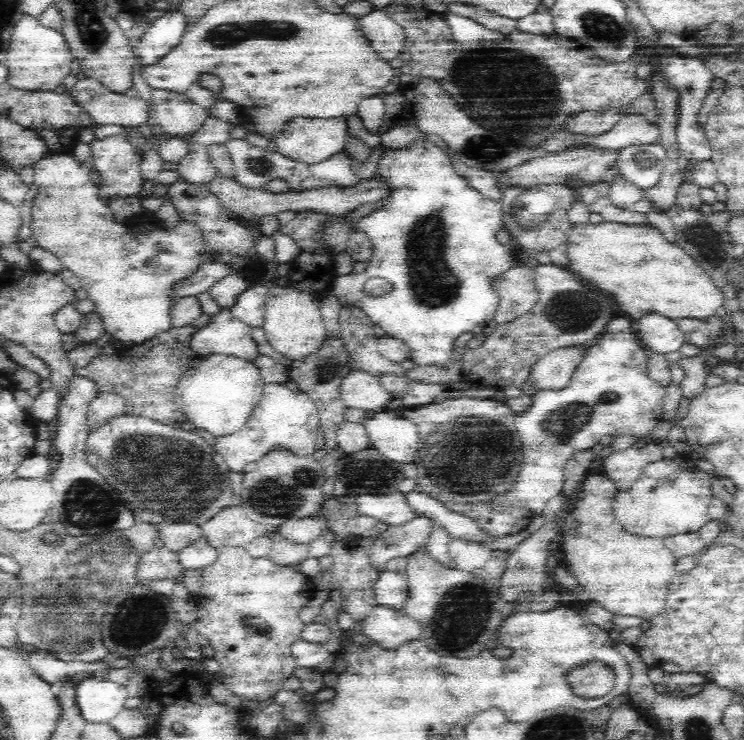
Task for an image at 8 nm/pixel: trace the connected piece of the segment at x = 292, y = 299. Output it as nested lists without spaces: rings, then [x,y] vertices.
[[[271,284],[267,297],[264,323],[261,327],[270,347],[280,356],[293,361],[307,357],[316,351],[316,348],[320,348],[321,341],[326,337],[326,329],[317,300],[310,295],[290,291],[276,284]]]

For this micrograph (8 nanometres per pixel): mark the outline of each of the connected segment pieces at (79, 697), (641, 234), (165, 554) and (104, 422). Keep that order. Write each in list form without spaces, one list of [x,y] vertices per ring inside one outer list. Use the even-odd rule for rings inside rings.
[[[90,677],[90,680],[75,683],[76,708],[87,723],[109,723],[125,708],[127,698],[123,685],[106,678]]]
[[[647,221],[636,224],[602,222],[573,226],[566,242],[569,268],[572,273],[592,280],[598,288],[610,292],[622,315],[633,322],[649,313],[659,313],[676,322],[680,319],[706,319],[718,316],[724,309],[726,296],[712,275],[686,253],[678,242],[664,238],[654,224]]]
[[[154,545],[144,552],[139,562],[139,582],[144,580],[173,579],[182,573],[178,553],[168,550],[164,545]]]
[[[98,395],[87,408],[85,423],[88,434],[108,426],[114,419],[123,415],[124,409],[125,402],[120,395]]]

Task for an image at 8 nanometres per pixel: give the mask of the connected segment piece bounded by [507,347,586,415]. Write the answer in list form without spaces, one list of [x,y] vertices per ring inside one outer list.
[[[560,348],[559,351],[549,352],[535,364],[531,378],[522,388],[524,396],[510,399],[507,405],[517,415],[524,414],[532,406],[536,394],[564,390],[571,382],[574,368],[585,348]]]

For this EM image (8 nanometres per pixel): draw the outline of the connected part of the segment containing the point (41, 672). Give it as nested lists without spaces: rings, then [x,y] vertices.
[[[38,650],[28,655],[28,664],[44,682],[49,685],[54,682],[66,681],[68,677],[84,671],[85,662],[81,660],[60,660],[58,657]]]

